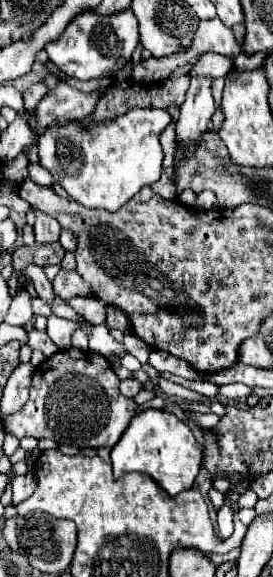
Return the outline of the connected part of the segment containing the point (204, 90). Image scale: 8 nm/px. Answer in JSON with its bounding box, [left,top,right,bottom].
[175,77,215,143]

